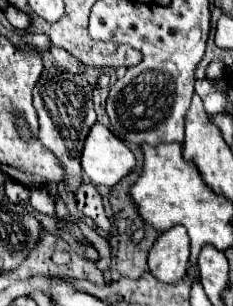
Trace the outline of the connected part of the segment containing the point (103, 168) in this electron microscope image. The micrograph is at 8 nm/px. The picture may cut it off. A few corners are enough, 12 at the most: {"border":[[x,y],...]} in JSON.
{"border":[[94,124],[82,170],[96,186],[118,184],[134,154],[104,124]]}

